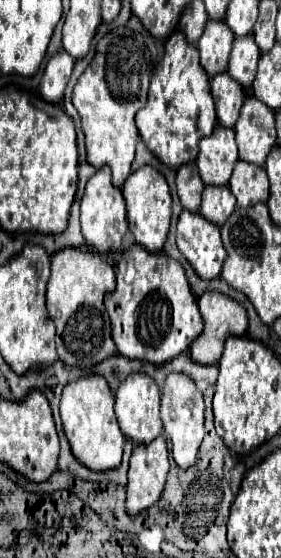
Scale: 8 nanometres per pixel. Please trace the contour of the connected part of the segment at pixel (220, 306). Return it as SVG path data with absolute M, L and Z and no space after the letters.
M211 290L201 294L197 298L197 304L199 304L205 326L203 326L203 332L199 334L199 338L195 338L191 342L189 354L199 364L217 364L219 358L221 358L227 336L231 336L231 334L245 336L247 334L247 310L237 300L233 300L233 298L229 298L229 296L221 294L221 292L211 292Z

